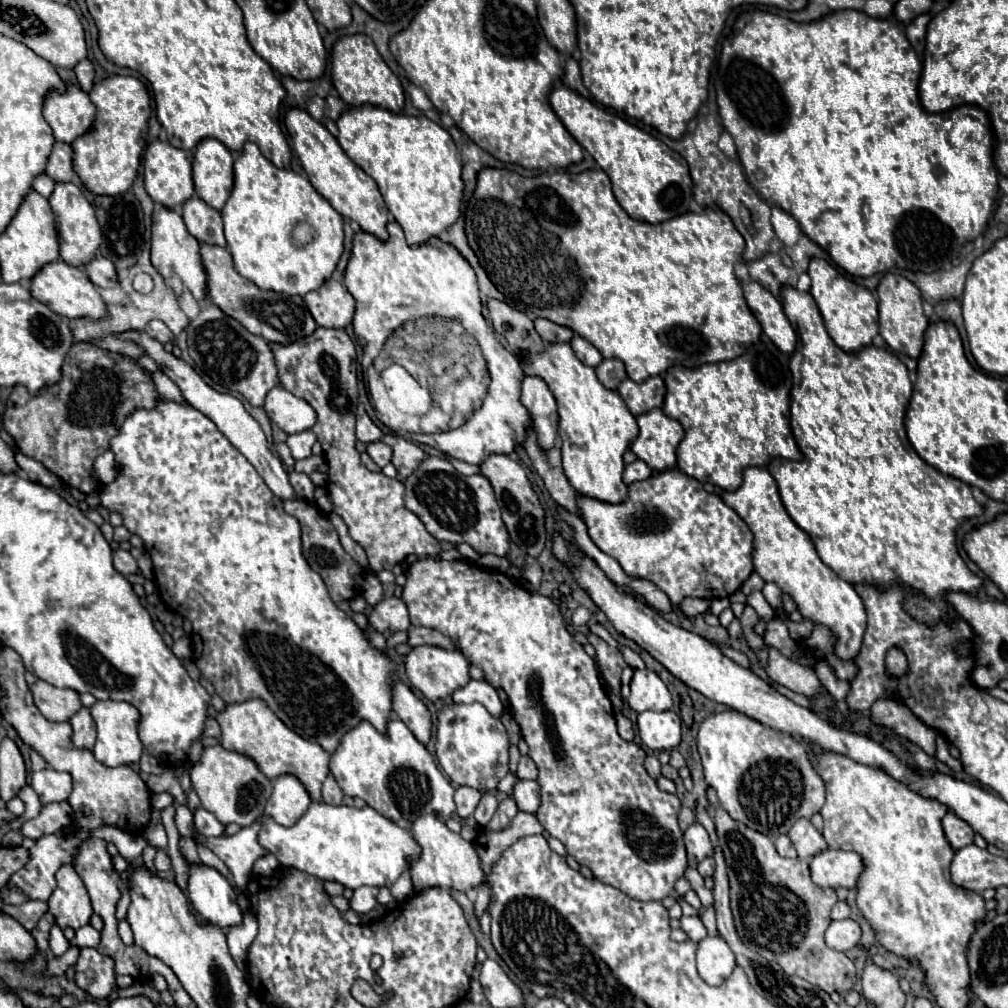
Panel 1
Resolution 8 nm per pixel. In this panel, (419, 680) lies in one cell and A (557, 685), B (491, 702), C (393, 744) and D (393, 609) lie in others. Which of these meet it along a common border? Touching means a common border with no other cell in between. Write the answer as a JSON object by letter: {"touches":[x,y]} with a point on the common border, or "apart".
{"A":{"touches":[463,655]},"B":{"touches":[459,686]},"C":"apart","D":"apart"}

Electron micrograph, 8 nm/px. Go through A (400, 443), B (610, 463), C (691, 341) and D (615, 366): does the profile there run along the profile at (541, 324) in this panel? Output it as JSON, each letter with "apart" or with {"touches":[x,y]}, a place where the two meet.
{"A":"apart","B":{"touches":[557,341]},"C":{"touches":[555,322]},"D":"apart"}

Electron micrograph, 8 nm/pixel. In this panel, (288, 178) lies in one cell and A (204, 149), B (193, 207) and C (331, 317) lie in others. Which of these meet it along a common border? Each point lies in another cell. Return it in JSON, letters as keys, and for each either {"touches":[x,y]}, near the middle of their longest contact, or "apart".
{"A":{"touches":[232,182]},"B":{"touches":[222,229]},"C":{"touches":[320,286]}}

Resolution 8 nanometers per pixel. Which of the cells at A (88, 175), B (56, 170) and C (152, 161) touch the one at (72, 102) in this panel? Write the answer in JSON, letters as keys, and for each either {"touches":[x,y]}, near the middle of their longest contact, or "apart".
{"A":{"touches":[93,118]},"B":{"touches":[62,141]},"C":"apart"}

